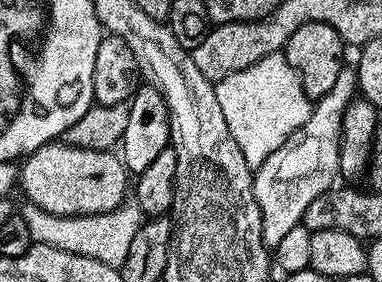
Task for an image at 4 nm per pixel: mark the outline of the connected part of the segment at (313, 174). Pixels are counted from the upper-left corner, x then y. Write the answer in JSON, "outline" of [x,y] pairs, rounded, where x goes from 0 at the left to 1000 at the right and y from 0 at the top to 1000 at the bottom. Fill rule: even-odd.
{"outline":[[[903,230],[885,259],[864,330],[825,355],[801,443],[791,443],[681,592],[660,628],[660,681],[681,730],[681,812],[691,830],[691,869],[720,883],[728,855],[759,826],[759,812],[788,801],[801,741],[843,684],[872,674],[887,592],[890,457],[898,401],[937,323],[932,238]]]}

